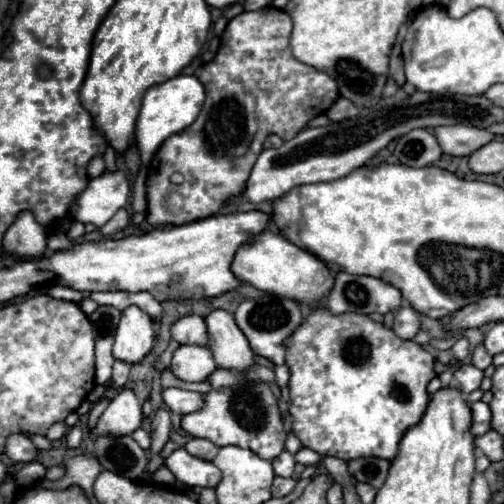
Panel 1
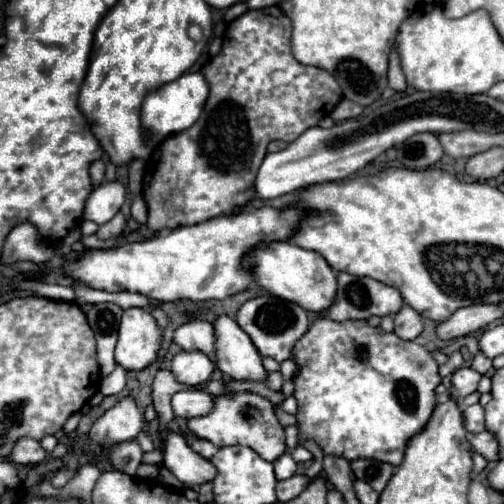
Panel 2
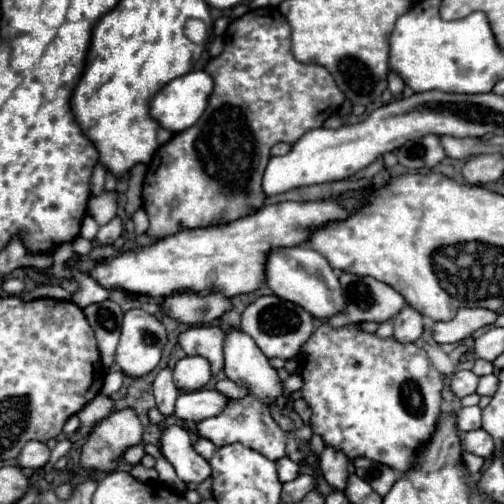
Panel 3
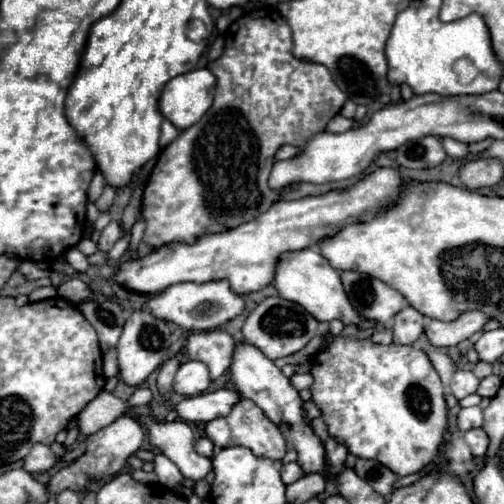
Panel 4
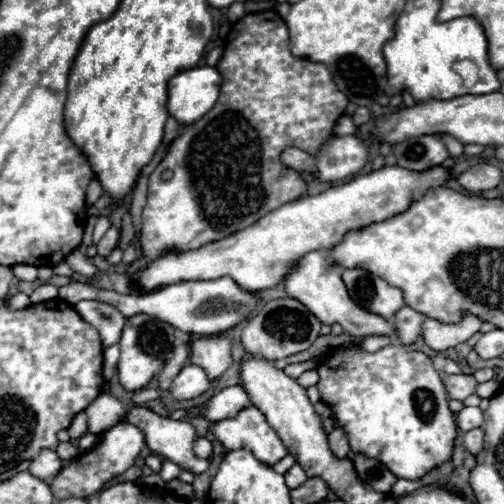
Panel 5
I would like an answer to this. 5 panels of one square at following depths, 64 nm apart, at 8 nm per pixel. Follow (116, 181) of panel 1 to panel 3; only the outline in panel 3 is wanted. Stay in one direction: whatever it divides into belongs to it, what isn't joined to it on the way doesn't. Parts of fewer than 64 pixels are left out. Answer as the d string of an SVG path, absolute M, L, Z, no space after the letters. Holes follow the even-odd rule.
M102 192L96 198L90 198L88 202L88 214L94 216L94 220L104 226L116 216L116 194Z

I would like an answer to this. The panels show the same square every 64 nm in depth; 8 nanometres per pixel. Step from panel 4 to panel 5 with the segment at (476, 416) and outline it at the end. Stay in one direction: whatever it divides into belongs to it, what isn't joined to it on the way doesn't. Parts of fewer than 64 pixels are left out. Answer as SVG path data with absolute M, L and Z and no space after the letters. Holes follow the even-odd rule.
M464 408L462 412L456 414L456 424L462 432L468 432L472 428L482 426L482 422L484 422L484 416L482 416L480 408Z

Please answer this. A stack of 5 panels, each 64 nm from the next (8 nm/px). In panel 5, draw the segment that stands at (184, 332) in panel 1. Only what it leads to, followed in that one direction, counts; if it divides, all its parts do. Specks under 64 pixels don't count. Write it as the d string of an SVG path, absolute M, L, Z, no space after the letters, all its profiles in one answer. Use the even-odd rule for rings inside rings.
M210 336L210 338L196 338L192 342L190 362L204 368L210 380L222 376L232 366L232 352L230 342L224 336Z

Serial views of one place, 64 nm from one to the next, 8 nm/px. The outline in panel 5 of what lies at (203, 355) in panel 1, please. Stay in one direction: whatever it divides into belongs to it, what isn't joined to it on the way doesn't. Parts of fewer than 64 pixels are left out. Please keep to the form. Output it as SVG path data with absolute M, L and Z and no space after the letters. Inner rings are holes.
M186 364L182 372L174 378L170 394L174 396L174 400L194 400L202 396L208 388L210 388L210 380L206 372L200 366Z

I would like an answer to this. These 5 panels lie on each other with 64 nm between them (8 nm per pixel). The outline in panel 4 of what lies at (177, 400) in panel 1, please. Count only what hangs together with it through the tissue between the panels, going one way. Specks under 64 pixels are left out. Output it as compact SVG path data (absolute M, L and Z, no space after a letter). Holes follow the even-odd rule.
M220 388L214 392L206 392L200 396L184 398L176 412L186 422L210 422L220 416L228 416L232 408L242 400L240 392L234 388Z

